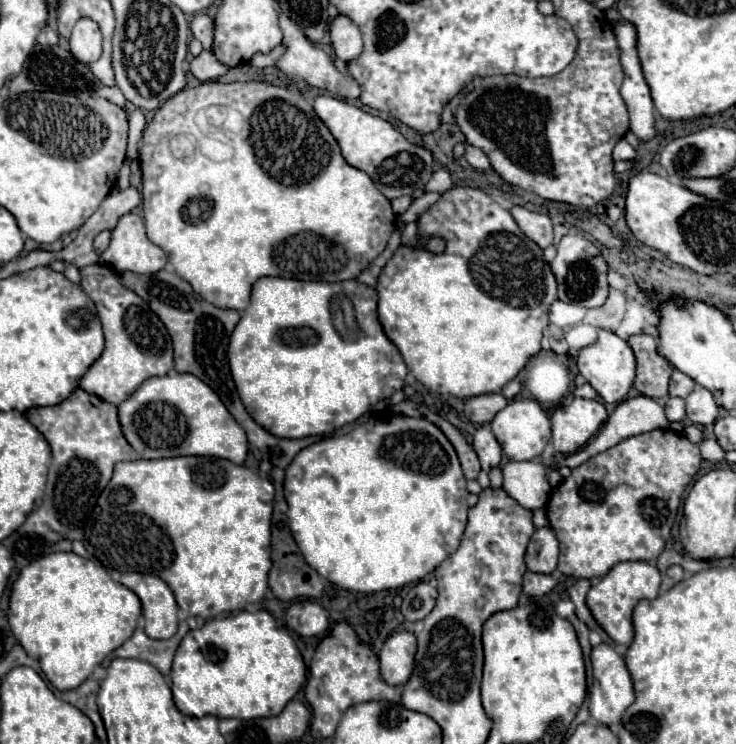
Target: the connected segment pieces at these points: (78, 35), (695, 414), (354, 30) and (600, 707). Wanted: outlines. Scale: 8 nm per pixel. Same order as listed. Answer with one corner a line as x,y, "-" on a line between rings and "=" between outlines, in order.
80,18
70,34
70,52
80,62
94,62
102,54
100,26
90,18
=
696,386
694,392
686,398
686,416
692,424
714,424
718,420
718,404
714,402
710,390
=
336,16
330,20
330,40
336,56
344,62
350,62
362,52
360,28
346,16
=
598,644
592,648
590,654
592,660
592,672
594,672
594,682
590,690
590,714
594,716
596,722
602,722
606,726
620,722
624,710
634,702
634,688
632,688
632,678
630,672
624,664
624,658
610,646
610,644

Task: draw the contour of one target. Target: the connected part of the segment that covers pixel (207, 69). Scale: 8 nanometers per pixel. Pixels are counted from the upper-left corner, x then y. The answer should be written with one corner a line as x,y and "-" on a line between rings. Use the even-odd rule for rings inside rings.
206,50
190,62
190,72
192,72
200,82
216,80
216,78
222,76
226,70
228,70
228,66
220,64
220,62
216,60
216,56
214,56
212,52
206,52

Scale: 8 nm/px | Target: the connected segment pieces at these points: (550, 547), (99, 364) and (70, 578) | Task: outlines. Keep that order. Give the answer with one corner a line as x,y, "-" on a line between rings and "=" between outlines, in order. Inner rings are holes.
540,528
532,534
526,550
526,566
532,572
554,574
558,566
558,540
550,528
=
92,264
82,268
80,276
82,276
80,280
82,290
96,304
106,338
106,348
102,356
80,378
80,388
118,406
144,380
164,376
168,374
168,370
172,370
172,342
160,318
136,292
132,292
120,282
116,270
112,270
106,264
=
54,552
22,568
10,592
8,622
26,654
40,662
48,682
58,690
72,690
80,686
112,650
132,636
140,612
140,598
126,586
114,582
100,562
82,558
74,552

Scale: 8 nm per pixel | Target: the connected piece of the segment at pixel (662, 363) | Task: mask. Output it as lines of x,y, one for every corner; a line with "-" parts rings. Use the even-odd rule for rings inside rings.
638,334
628,338
630,348
636,356
636,380
634,388
648,398
666,398
672,366
656,354
656,338

